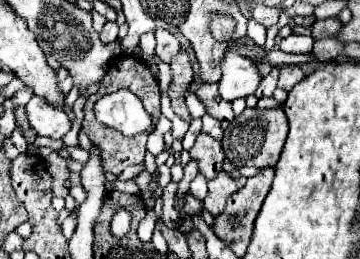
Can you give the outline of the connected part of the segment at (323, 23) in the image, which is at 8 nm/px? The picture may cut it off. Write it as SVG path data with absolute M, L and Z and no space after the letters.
M327 18L325 20L317 20L315 26L313 26L312 37L315 41L322 39L323 37L334 37L340 30L341 22L337 18Z

